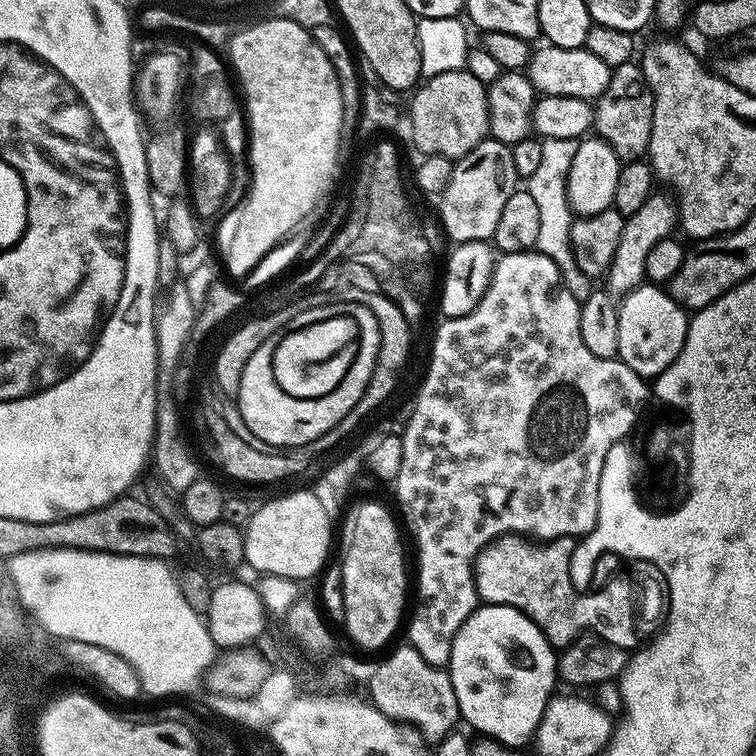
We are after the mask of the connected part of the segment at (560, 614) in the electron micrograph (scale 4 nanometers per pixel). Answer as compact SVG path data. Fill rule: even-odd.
M520 535L518 552L487 552L482 549L476 555L474 565L477 597L486 604L517 608L534 622L534 626L538 626L538 630L542 630L553 648L563 649L572 643L574 637L581 637L589 631L592 624L589 610L578 604L584 600L583 593L574 591L570 582L570 558L576 545L577 541L571 536L543 542L529 538L522 544Z

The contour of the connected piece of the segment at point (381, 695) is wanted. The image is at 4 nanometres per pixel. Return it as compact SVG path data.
M410 646L403 647L393 647L387 653L389 656L371 669L371 676L366 681L367 695L382 714L411 726L425 741L439 742L457 727L461 719L458 698L454 698L452 679L445 669L430 666L430 662L426 662L422 654L418 654L418 650Z

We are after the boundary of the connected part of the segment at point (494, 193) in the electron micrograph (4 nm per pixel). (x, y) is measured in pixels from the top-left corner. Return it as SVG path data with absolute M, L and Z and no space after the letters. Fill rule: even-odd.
M491 138L485 140L474 150L470 150L466 155L459 157L452 165L452 177L446 186L443 196L439 197L440 220L444 223L444 232L456 244L466 242L478 242L479 240L491 241L494 230L498 230L498 217L502 215L502 210L506 206L510 194L518 190L518 177L514 170L514 154L511 147Z

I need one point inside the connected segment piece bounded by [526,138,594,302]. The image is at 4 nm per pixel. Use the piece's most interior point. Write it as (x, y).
(548, 185)

